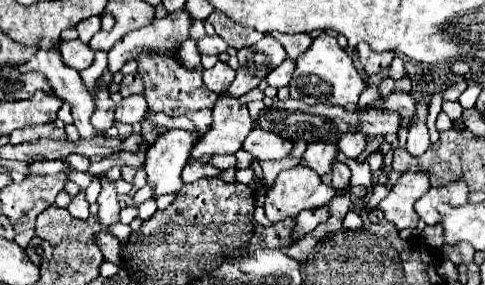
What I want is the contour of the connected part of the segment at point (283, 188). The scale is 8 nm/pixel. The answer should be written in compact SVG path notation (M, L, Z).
M298 165L278 173L274 187L266 195L266 217L272 223L278 223L288 217L296 217L304 209L322 207L334 195L336 191L330 185L326 185L316 175L316 171Z

